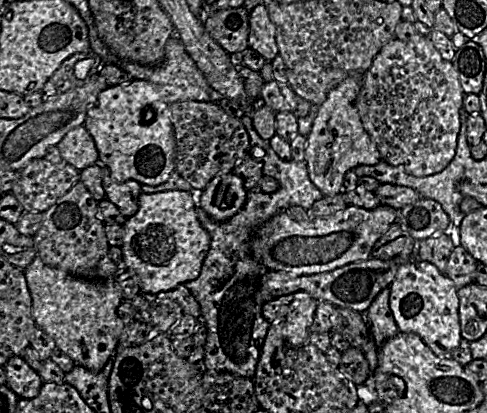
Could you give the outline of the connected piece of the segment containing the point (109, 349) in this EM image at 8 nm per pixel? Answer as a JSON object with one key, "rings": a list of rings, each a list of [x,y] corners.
{"rings":[[[38,255],[24,269],[24,274],[32,298],[32,316],[36,326],[49,335],[56,347],[66,353],[76,365],[94,372],[102,370],[109,358],[115,355],[124,328],[123,321],[117,312],[123,301],[117,277],[95,281],[77,278],[46,265]]]}

